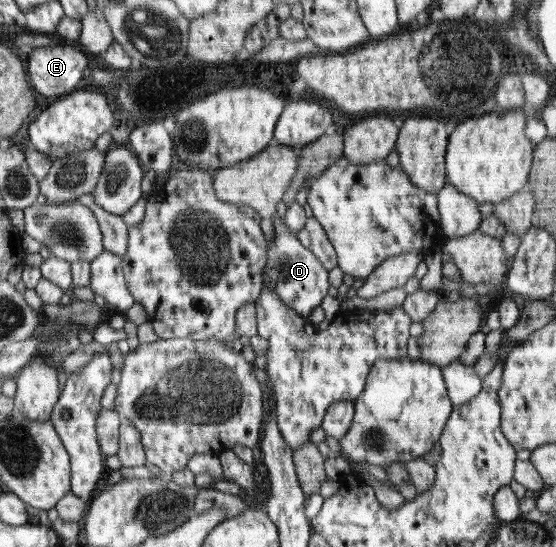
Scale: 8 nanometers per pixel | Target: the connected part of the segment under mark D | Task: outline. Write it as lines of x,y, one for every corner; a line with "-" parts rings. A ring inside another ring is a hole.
277,214
273,218
273,225
275,238
267,242
266,266
262,267
263,290
275,290
283,304
295,310
301,318
307,319
310,312
320,306
324,296
328,294
329,271

